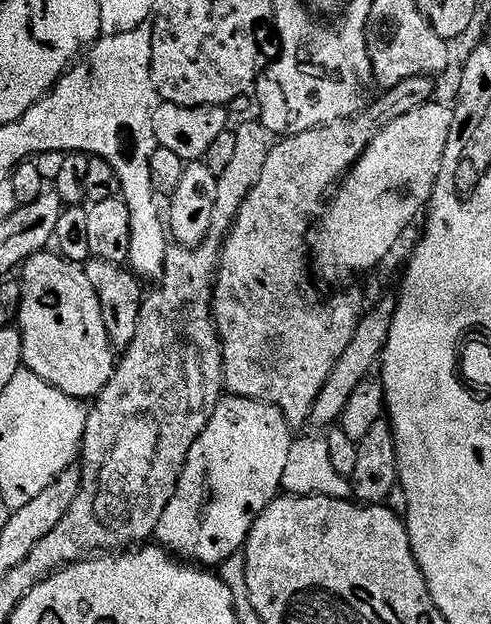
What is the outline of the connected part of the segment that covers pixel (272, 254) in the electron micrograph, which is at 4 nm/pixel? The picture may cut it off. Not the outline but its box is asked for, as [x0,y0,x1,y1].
[213,75,434,428]

